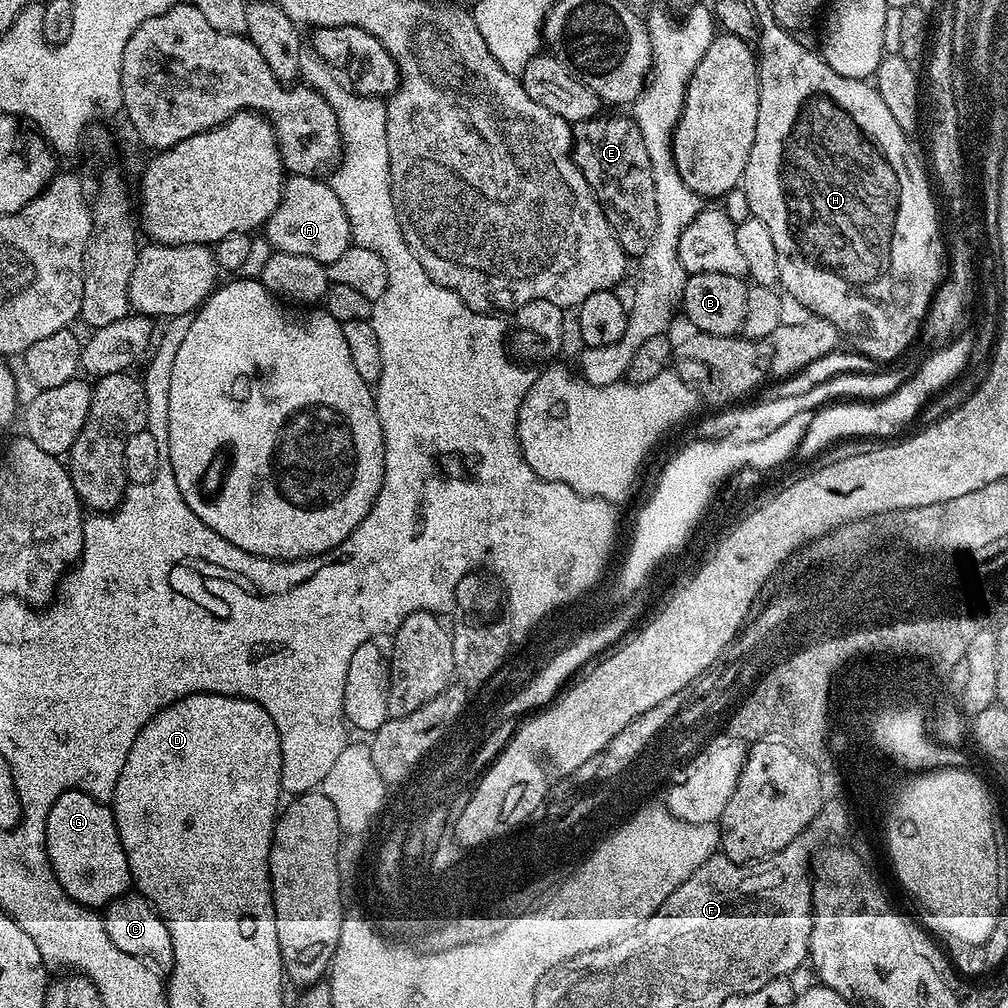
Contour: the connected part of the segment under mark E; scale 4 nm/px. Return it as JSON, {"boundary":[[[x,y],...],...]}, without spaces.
{"boundary":[[[601,114],[591,116],[589,120],[577,120],[571,127],[572,161],[604,208],[604,216],[610,222],[624,253],[630,258],[639,258],[654,234],[658,213],[655,210],[650,157],[646,154],[638,126],[628,114]]]}

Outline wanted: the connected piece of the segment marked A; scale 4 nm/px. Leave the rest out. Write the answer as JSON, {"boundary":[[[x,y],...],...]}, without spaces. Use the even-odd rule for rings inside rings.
{"boundary":[[[289,175],[285,179],[278,210],[274,210],[274,214],[264,225],[262,232],[263,235],[268,235],[269,242],[273,244],[271,247],[275,251],[286,254],[306,254],[325,266],[332,264],[334,258],[346,254],[346,250],[353,243],[352,227],[346,218],[346,210],[342,210],[342,202],[338,202],[338,194],[334,194],[331,183],[315,176]]]}

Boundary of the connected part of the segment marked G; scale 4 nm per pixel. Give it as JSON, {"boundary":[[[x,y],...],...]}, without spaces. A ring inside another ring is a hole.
{"boundary":[[[64,792],[54,802],[50,817],[50,859],[62,890],[86,908],[103,909],[125,895],[132,884],[132,871],[111,807],[85,792]]]}

